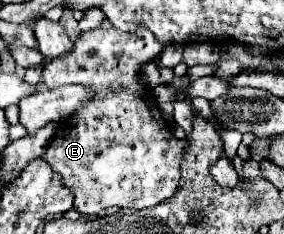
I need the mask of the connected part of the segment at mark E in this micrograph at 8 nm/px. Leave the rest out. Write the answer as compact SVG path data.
M108 20L100 28L82 32L74 42L74 50L62 58L56 58L44 66L42 80L48 88L60 88L64 84L84 84L94 88L94 98L86 104L80 104L70 118L58 124L48 150L40 156L50 168L62 176L64 186L74 194L74 210L82 216L98 214L106 208L152 208L168 200L180 184L180 160L188 146L188 140L178 140L168 130L162 120L158 102L140 78L144 64L152 62L164 46L150 34L146 28L138 28L134 34L124 34L116 30Z

